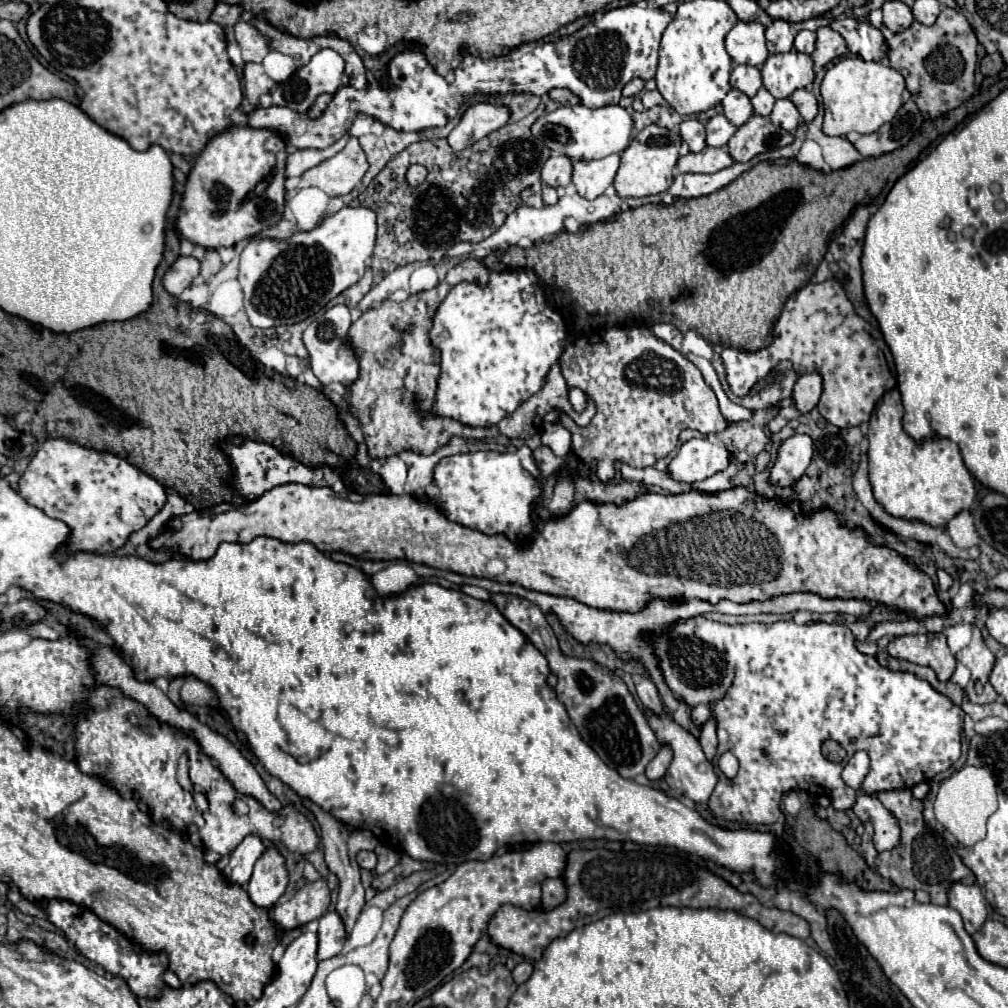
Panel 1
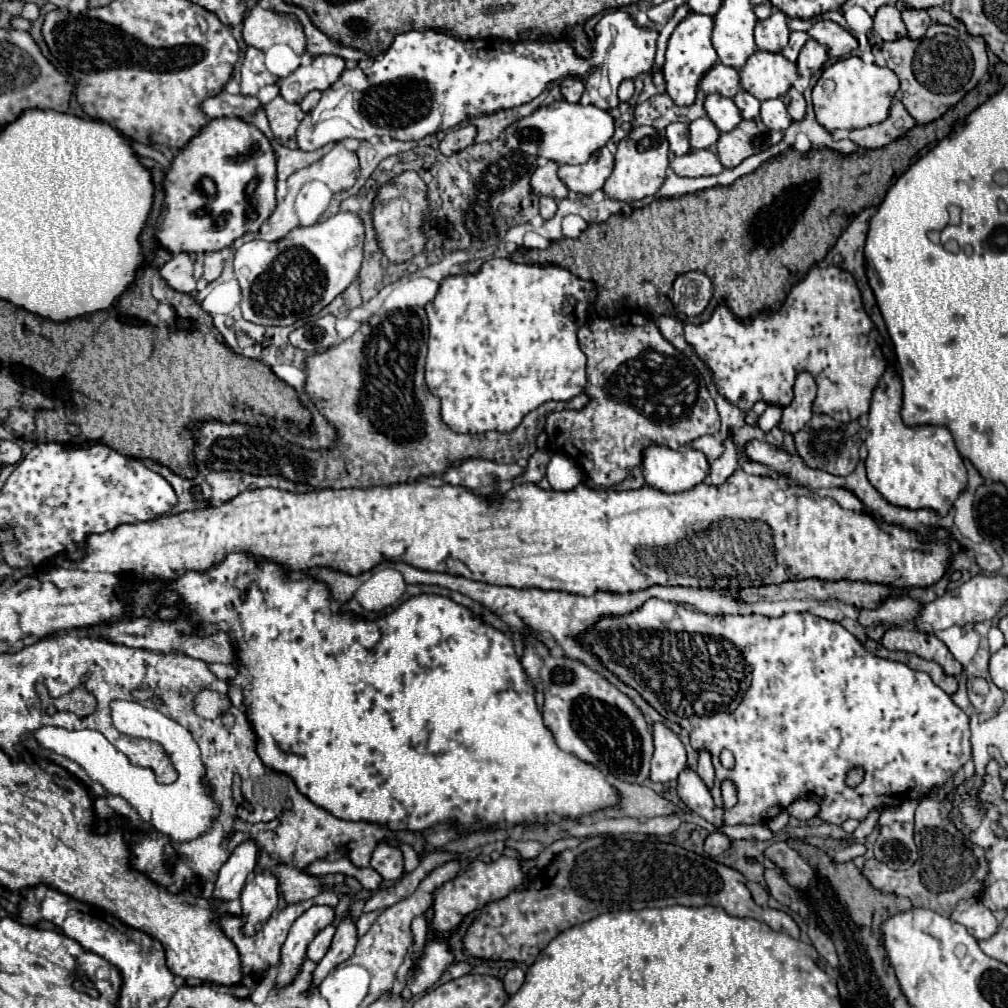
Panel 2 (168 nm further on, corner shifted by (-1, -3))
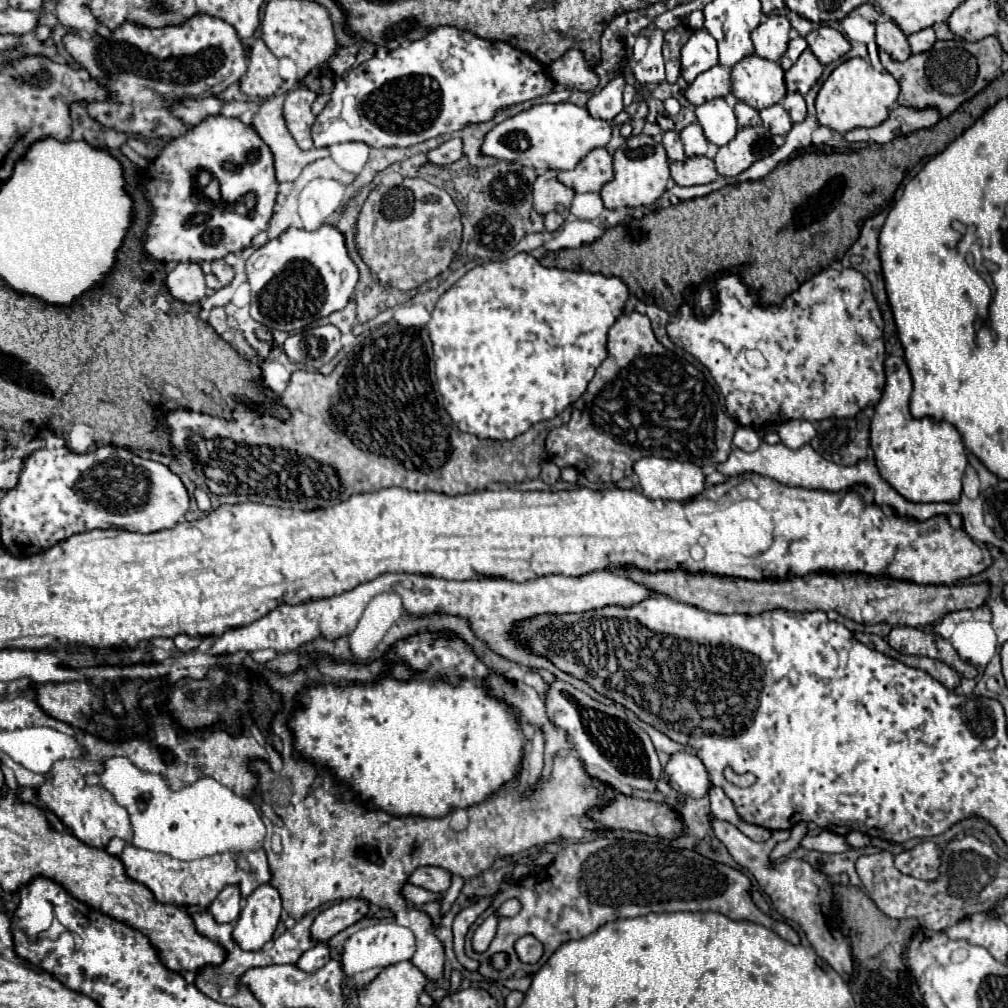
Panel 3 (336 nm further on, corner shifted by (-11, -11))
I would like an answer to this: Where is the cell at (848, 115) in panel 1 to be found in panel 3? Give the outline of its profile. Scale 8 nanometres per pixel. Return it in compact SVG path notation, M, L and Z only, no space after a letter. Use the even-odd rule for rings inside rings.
M851 58L839 64L831 76L821 86L815 108L819 124L829 126L841 134L851 132L851 128L875 128L887 120L893 106L897 106L899 84L889 72L877 72L863 58Z

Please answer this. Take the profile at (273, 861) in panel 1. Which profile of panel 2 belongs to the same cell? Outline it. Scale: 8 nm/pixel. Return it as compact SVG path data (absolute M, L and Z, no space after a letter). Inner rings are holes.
M255 874L255 878L245 884L241 892L241 920L243 934L253 936L263 922L277 908L277 878L273 874Z

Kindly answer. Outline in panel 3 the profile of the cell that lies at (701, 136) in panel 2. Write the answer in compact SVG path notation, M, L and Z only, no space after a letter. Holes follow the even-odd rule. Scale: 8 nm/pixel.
M689 124L687 128L681 130L681 140L683 140L683 148L687 150L687 156L705 156L707 148L709 148L709 140L703 136L703 128L699 128L699 124Z

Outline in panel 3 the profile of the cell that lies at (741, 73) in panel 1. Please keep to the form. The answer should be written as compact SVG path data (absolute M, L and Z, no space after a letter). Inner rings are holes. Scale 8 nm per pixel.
M715 66L699 74L695 82L685 90L685 96L689 98L689 102L699 106L713 98L725 98L727 94L731 94L731 88L731 70L725 66Z

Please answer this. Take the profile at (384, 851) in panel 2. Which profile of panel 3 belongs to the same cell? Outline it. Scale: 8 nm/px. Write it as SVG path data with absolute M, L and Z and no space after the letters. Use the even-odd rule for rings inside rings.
M421 866L409 876L409 882L425 888L429 892L443 894L451 884L451 874L443 868L437 868L437 866Z

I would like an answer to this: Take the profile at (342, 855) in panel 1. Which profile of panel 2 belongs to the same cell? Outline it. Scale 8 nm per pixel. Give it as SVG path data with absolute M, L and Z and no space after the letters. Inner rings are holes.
M345 918L345 920L337 926L337 932L335 932L335 936L333 936L333 942L331 942L327 954L317 962L317 968L313 970L311 986L317 988L335 966L339 966L341 962L345 962L345 960L353 954L355 944L357 944L355 924L353 924L349 918Z

